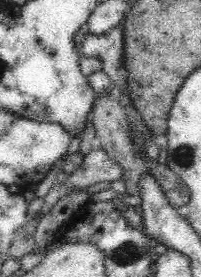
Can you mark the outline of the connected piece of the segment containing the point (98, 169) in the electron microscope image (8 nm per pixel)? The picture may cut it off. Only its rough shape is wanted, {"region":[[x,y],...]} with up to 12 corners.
{"region":[[103,150],[51,187],[37,216],[48,214],[70,190],[121,178],[121,166]]}

